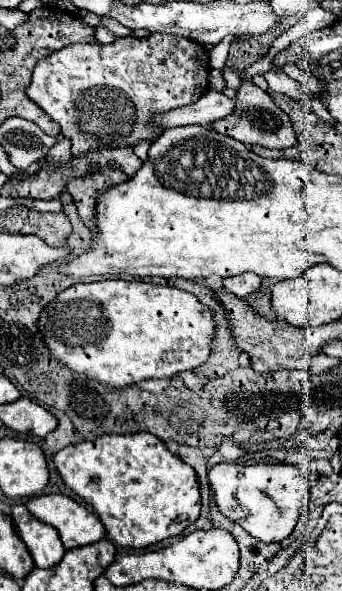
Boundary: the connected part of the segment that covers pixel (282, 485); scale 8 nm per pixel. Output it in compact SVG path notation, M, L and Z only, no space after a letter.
M216 464L208 470L208 482L218 510L266 544L280 542L292 534L304 494L302 490L310 488L308 478L296 466L288 464Z

